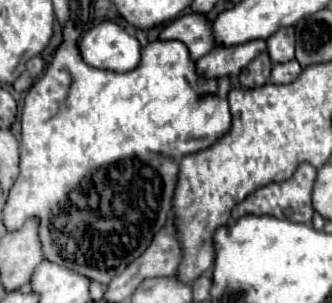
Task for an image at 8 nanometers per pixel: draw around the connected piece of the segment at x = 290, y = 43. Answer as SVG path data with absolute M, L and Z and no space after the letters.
M294 27L278 29L266 43L268 43L268 55L272 63L294 59Z

